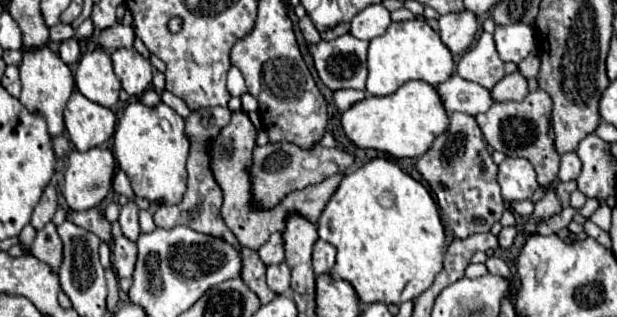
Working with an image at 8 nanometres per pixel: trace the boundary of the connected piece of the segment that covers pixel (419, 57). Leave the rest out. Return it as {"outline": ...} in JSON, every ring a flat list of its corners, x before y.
{"outline":[[423,18,391,22,383,36,369,42,367,72,367,92,371,96,389,96,409,80,423,80,431,86,449,80,453,74,453,56]]}

